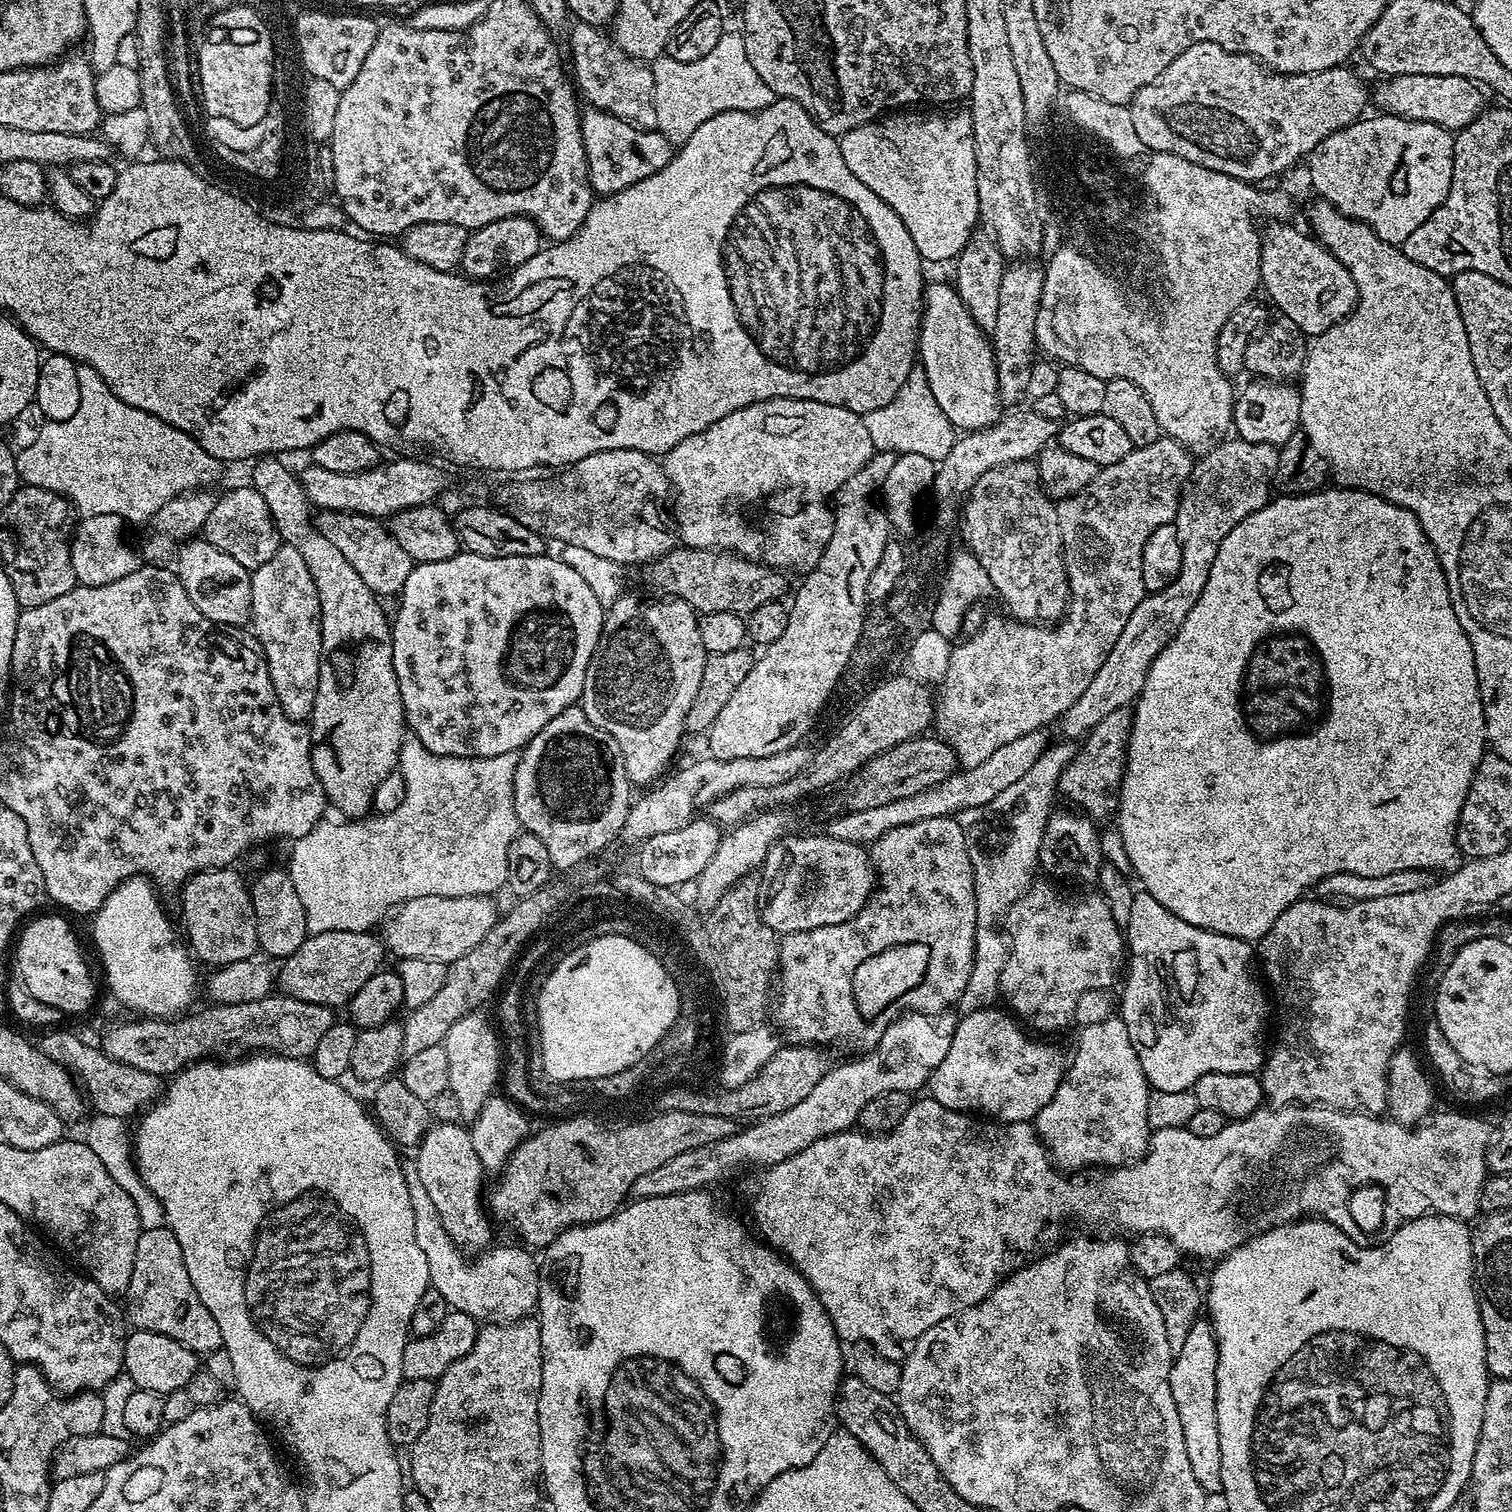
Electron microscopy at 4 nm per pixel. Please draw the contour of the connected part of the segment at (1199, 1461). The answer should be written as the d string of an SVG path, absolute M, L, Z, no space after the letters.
M1197 1318L1190 1326L1190 1335L1182 1350L1175 1353L1170 1370L1170 1394L1174 1394L1174 1406L1178 1410L1178 1422L1182 1422L1182 1439L1186 1442L1186 1455L1190 1470L1198 1478L1198 1486L1206 1494L1223 1493L1222 1446L1218 1443L1218 1410L1216 1409L1216 1371L1218 1370L1218 1346L1216 1335L1207 1319Z

